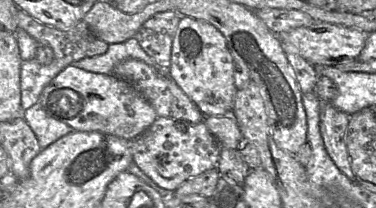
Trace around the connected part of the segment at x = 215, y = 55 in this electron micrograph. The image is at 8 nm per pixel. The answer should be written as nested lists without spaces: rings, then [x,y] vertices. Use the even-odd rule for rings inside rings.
[[[182,16],[172,42],[168,75],[205,117],[232,113],[238,91],[234,83],[234,70],[235,62],[223,34],[208,22]]]

